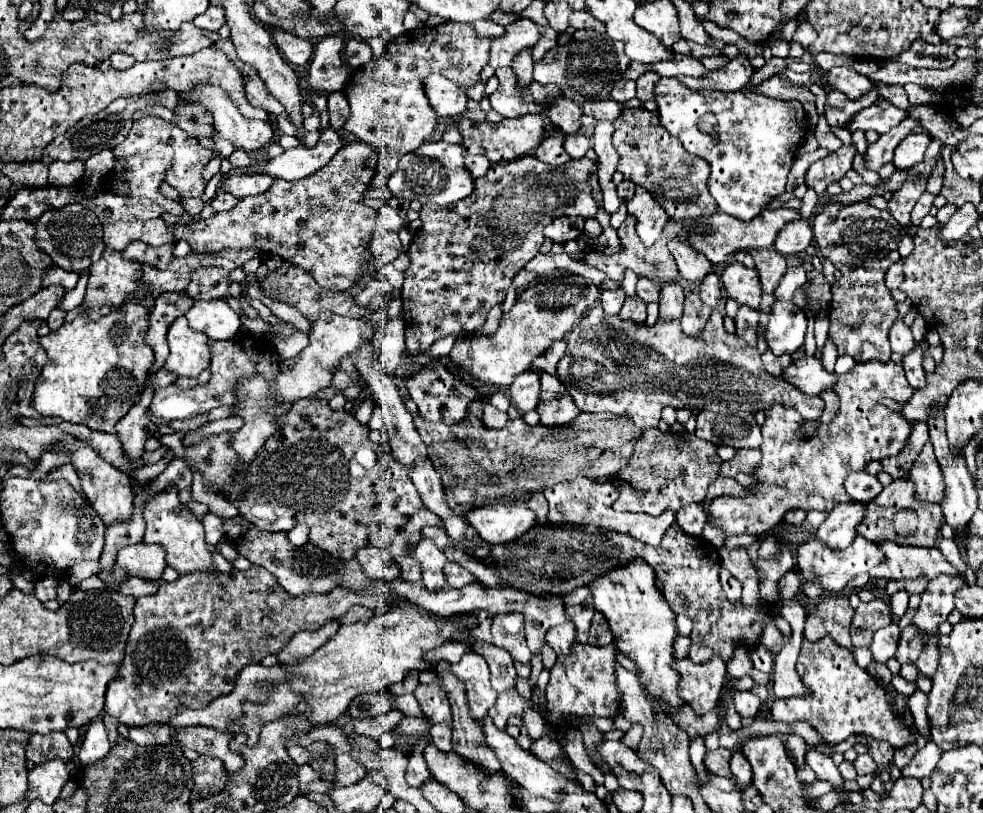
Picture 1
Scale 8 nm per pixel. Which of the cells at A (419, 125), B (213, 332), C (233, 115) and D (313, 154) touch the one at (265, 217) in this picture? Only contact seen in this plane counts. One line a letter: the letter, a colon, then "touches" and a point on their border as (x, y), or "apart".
A: touches (375, 156)
B: apart
C: apart
D: touches (312, 174)

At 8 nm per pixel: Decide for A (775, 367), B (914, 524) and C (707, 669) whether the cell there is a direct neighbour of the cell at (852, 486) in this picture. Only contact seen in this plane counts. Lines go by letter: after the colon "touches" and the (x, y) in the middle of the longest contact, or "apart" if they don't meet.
A: apart
B: touches (876, 496)
C: apart

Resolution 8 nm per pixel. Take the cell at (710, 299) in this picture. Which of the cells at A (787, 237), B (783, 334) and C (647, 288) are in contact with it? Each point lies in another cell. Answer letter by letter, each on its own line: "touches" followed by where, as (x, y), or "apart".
A: apart
B: apart
C: apart

